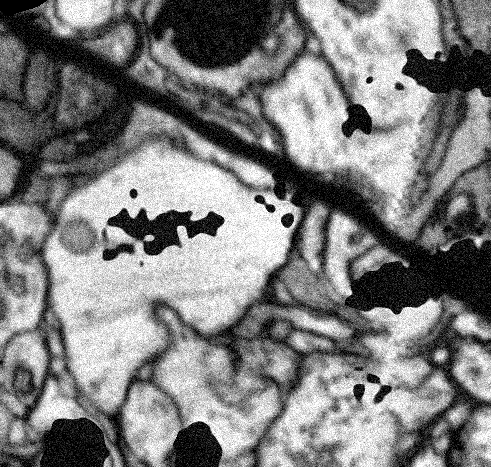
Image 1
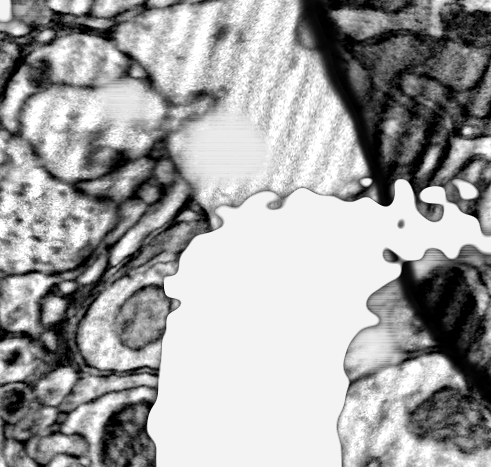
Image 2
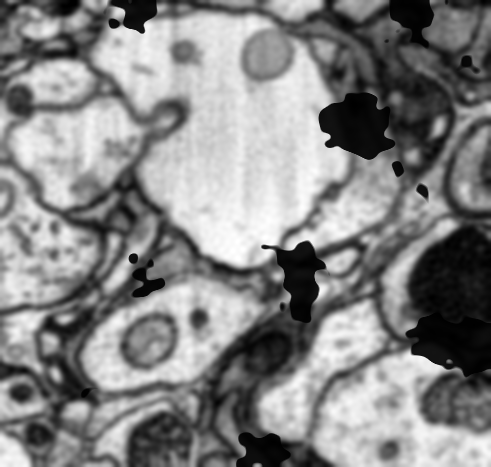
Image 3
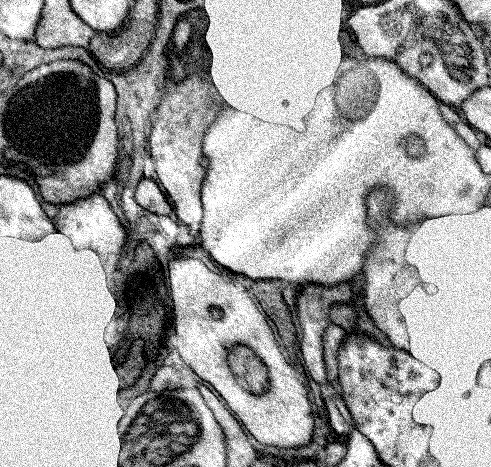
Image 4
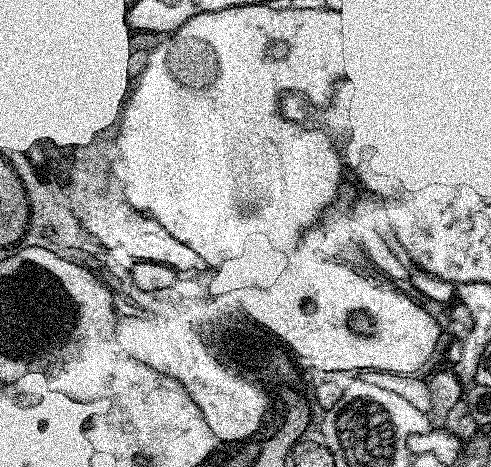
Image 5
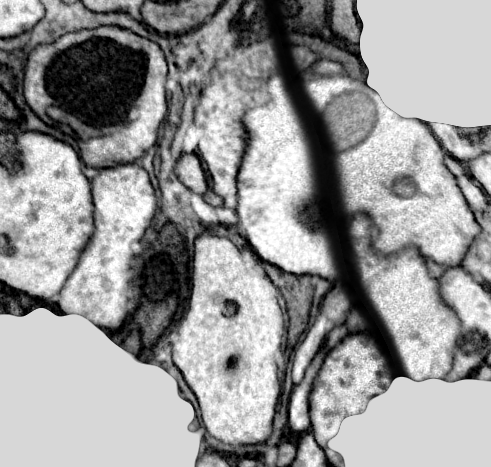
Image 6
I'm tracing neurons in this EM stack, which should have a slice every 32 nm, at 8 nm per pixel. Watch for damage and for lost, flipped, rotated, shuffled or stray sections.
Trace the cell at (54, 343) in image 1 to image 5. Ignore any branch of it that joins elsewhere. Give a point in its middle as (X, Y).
(298, 3)

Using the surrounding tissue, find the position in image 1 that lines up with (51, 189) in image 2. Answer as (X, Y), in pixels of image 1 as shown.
(297, 407)

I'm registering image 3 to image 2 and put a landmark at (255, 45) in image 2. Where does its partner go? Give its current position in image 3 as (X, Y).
(211, 70)

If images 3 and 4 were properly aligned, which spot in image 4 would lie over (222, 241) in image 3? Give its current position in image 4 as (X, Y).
(246, 255)

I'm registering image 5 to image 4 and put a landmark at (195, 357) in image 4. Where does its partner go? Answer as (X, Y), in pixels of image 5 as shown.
(330, 359)

